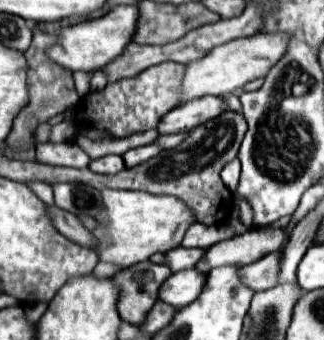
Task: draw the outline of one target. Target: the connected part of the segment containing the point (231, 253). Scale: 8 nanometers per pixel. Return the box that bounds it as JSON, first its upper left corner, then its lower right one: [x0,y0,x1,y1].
[197,229,285,273]

